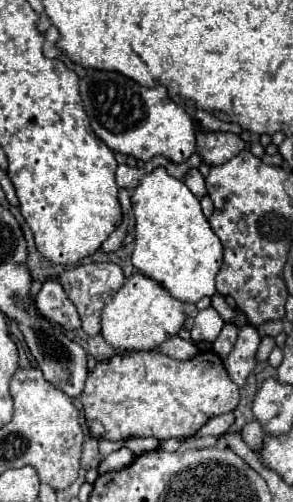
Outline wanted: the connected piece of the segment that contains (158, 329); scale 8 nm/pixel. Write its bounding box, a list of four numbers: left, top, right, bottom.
[101,273,187,351]

